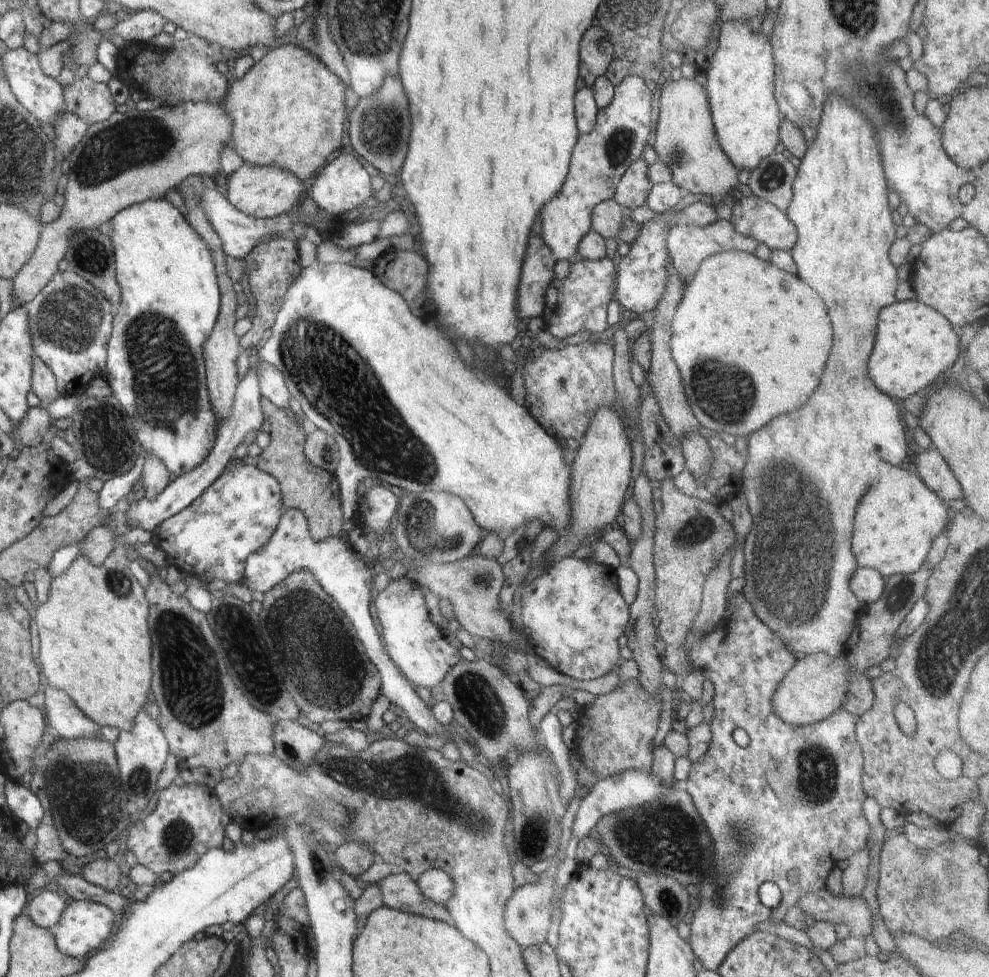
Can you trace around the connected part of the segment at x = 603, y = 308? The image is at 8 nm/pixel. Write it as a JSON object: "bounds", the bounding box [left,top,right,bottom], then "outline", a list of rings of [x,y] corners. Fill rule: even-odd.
{"bounds":[542,257,616,340],"outline":[[[604,257],[602,260],[582,259],[570,264],[566,278],[554,278],[544,292],[544,312],[542,318],[545,329],[558,340],[576,334],[579,330],[591,332],[593,336],[604,332],[609,324],[606,322],[608,304],[614,300],[616,284],[616,259]],[[566,290],[564,293],[555,293]]]}

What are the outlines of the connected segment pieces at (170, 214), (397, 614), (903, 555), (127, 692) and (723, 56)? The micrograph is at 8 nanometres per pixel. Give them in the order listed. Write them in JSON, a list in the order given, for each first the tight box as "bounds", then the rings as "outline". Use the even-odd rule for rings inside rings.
[{"bounds":[104,198,221,476],"outline":[[[165,198],[146,200],[146,202],[126,207],[113,216],[110,225],[112,234],[109,237],[113,246],[116,280],[120,288],[120,306],[115,310],[118,314],[118,320],[113,320],[114,336],[110,335],[110,360],[106,360],[106,376],[104,378],[111,386],[112,395],[117,398],[128,416],[130,416],[142,452],[145,451],[147,455],[154,454],[154,456],[158,456],[170,473],[175,476],[182,476],[182,474],[188,474],[188,472],[196,470],[208,458],[208,454],[212,452],[212,447],[216,442],[217,429],[219,428],[216,414],[213,412],[209,400],[207,374],[202,350],[208,334],[214,328],[221,301],[214,263],[206,242],[190,226],[187,218],[182,216]]]},{"bounds":[376,577,460,689],"outline":[[[407,577],[392,580],[376,598],[382,640],[392,659],[409,683],[431,689],[440,684],[460,659],[459,650],[445,638],[446,633],[431,620],[419,585]]]},{"bounds":[851,464,952,577],"outline":[[[880,464],[880,476],[870,488],[868,496],[862,498],[862,504],[856,512],[856,532],[851,542],[851,551],[854,553],[856,564],[880,572],[883,577],[889,575],[906,575],[916,572],[926,564],[928,551],[940,533],[946,532],[952,512],[945,501],[936,496],[928,488],[919,475],[906,468],[894,468],[890,464]]]},{"bounds":[33,546,152,731],"outline":[[[122,546],[114,550],[102,564],[93,564],[86,556],[78,555],[67,570],[53,578],[48,600],[33,610],[40,638],[36,660],[42,677],[46,678],[50,687],[66,692],[76,706],[99,727],[114,726],[120,731],[134,728],[137,715],[148,702],[146,692],[150,688],[152,676],[149,600],[145,588],[131,573],[129,563]]]},{"bounds":[703,20,782,172],"outline":[[[730,20],[721,25],[719,33],[719,44],[712,57],[707,70],[708,80],[703,88],[708,94],[712,110],[712,120],[714,130],[718,138],[720,148],[728,156],[728,160],[741,170],[751,172],[762,162],[763,158],[770,156],[779,141],[779,126],[782,116],[775,98],[775,70],[774,54],[772,54],[772,44],[769,36],[762,34],[762,31],[753,32],[747,22]]]}]

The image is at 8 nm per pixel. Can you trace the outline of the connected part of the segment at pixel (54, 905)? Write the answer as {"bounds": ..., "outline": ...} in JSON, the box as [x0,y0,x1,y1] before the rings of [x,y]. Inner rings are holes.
{"bounds":[24,890,66,930],"outline":[[[46,890],[31,900],[28,899],[24,912],[38,926],[53,930],[66,906],[66,902],[57,892]]]}

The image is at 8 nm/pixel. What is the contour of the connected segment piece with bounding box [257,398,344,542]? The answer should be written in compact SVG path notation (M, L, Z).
M266 398L262 400L263 418L270 422L270 444L261 452L257 467L274 476L280 484L284 509L299 508L307 518L309 533L316 542L342 533L341 492L335 475L308 462L305 455L306 435L291 407L278 408Z

